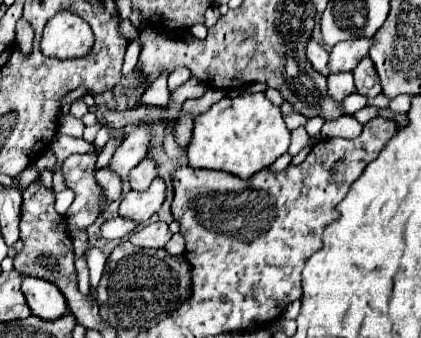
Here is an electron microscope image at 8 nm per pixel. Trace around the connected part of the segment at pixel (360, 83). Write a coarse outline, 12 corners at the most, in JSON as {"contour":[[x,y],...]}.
{"contour":[[370,56],[354,68],[356,92],[374,98],[382,92]]}

